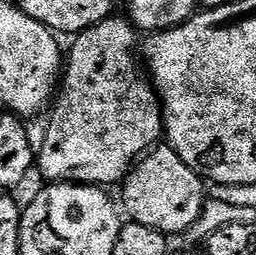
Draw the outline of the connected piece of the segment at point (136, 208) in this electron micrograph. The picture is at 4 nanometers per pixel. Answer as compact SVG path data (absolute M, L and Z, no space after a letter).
M156 144L132 166L131 171L121 183L123 189L122 209L127 209L126 217L137 224L145 224L145 228L157 228L157 232L168 236L174 234L186 235L190 231L191 225L197 220L197 216L201 216L201 208L205 201L205 185L204 179L193 168L189 168L189 164L185 164L185 160L181 160L181 156L177 156L174 148L166 144Z

